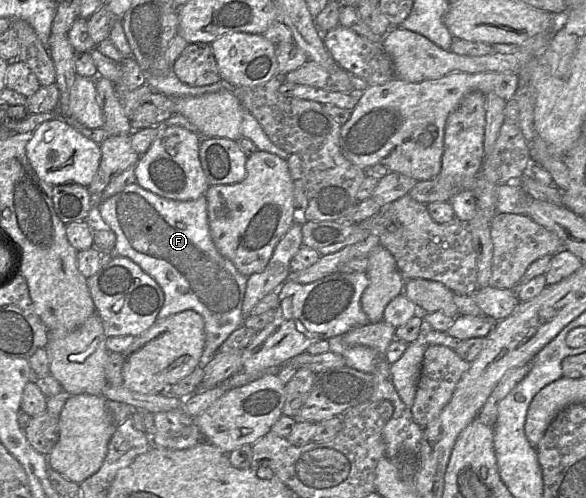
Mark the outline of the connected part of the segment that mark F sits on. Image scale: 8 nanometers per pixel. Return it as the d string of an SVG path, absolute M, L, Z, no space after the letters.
M135 182L97 206L99 222L115 233L115 255L134 261L161 287L164 303L157 320L184 310L193 310L200 314L205 331L204 359L212 357L229 335L243 324L245 317L242 304L248 277L240 274L232 262L218 252L210 233L205 194L195 200L168 199L142 188Z

